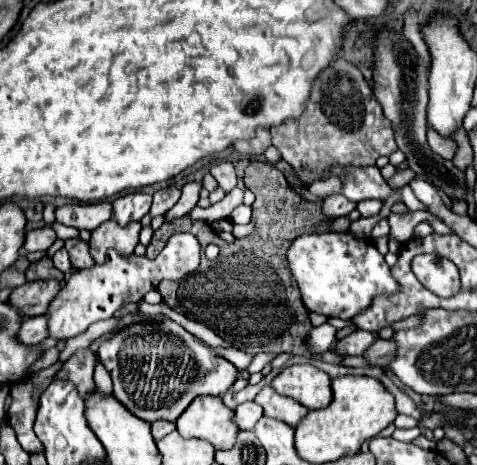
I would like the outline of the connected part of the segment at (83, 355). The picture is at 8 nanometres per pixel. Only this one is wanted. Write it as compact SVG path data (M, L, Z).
M90 348L78 350L76 354L72 354L72 358L68 362L64 362L64 366L56 378L66 378L66 380L74 382L80 396L84 398L88 394L88 390L94 390L94 380L92 380L94 364L96 364L96 358Z

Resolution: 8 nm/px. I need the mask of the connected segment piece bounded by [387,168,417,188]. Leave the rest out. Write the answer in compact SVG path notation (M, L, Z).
M410 169L397 171L395 175L387 182L392 188L399 188L414 179L417 175Z

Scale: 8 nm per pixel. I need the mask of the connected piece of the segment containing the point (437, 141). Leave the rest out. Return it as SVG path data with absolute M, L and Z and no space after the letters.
M432 130L428 132L428 144L436 154L440 154L446 160L452 160L452 156L456 152L456 142L448 142L446 138L440 138L440 134L436 134Z

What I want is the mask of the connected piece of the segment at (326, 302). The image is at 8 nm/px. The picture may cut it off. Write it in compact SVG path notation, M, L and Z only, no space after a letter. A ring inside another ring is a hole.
M350 232L300 236L288 250L288 262L302 292L304 306L310 312L326 314L328 318L350 320L358 310L366 310L376 294L394 294L398 290L398 284L390 276L390 268L374 242L354 238Z

